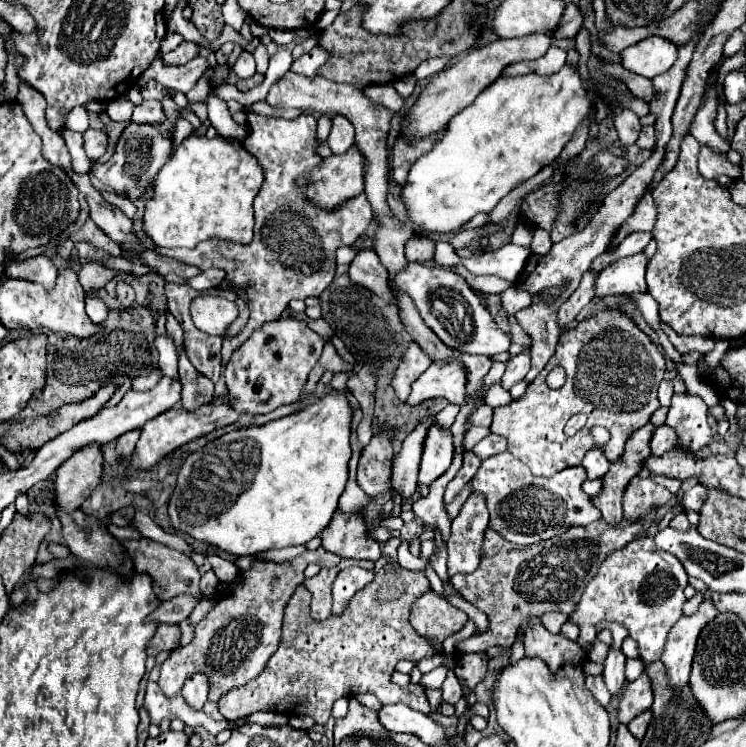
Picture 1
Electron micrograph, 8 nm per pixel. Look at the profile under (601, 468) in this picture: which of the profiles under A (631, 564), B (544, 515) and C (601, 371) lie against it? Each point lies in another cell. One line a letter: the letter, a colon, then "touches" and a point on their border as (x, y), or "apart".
A: apart
B: touches (584, 471)
C: touches (606, 456)

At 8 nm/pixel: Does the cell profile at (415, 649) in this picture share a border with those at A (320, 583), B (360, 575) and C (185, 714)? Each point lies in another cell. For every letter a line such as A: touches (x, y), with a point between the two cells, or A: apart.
A: touches (309, 606)
B: touches (355, 594)
C: touches (232, 719)

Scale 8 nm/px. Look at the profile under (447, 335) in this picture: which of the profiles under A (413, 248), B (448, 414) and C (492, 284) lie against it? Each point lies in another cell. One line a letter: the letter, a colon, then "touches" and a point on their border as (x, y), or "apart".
A: touches (420, 263)
B: apart
C: touches (463, 277)

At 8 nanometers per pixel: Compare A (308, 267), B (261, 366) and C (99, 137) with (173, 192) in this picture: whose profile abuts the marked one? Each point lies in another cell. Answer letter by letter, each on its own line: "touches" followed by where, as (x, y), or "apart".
A: touches (253, 213)
B: apart
C: apart

